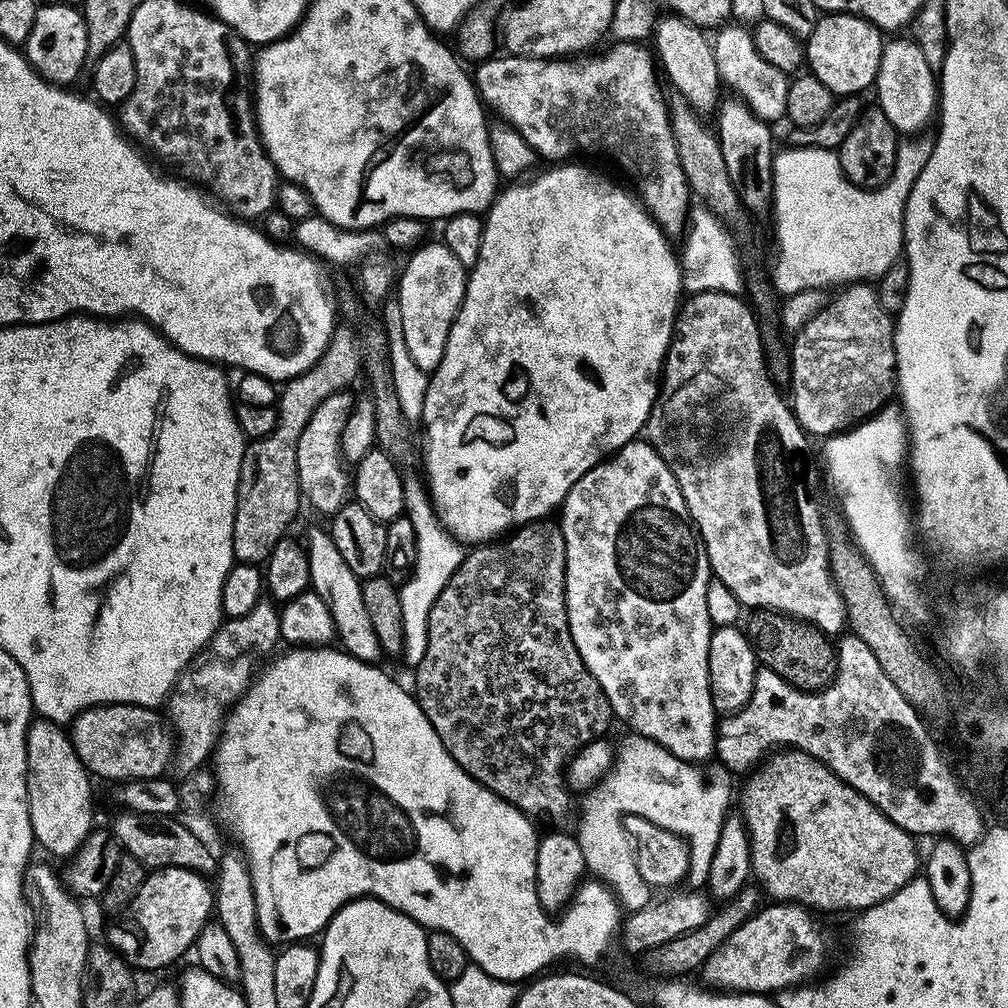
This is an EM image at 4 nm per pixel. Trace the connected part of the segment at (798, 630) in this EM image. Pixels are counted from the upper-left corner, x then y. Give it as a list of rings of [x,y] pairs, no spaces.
[[[755,611],[746,631],[756,652],[757,661],[765,668],[771,668],[788,684],[804,692],[821,692],[837,676],[838,654],[831,639],[818,631],[815,626],[779,612]]]

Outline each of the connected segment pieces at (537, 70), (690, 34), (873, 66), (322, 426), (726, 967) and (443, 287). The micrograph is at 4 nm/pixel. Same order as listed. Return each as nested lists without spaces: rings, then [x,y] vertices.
[[[616,44],[609,52],[582,62],[578,58],[500,55],[483,61],[477,67],[480,69],[474,72],[476,91],[481,101],[500,115],[497,117],[501,121],[516,129],[541,161],[568,162],[575,157],[572,155],[576,151],[593,152],[596,156],[613,160],[632,179],[635,195],[655,218],[664,235],[669,238],[685,235],[690,220],[690,189],[678,156],[678,146],[674,142],[668,100],[656,81],[658,64],[651,51],[648,53],[640,44]]]
[[[666,14],[666,17],[659,20],[656,26],[656,48],[654,47],[661,69],[666,70],[675,91],[683,97],[685,101],[696,112],[701,114],[713,113],[722,93],[722,81],[718,74],[717,59],[714,58],[714,52],[711,41],[697,26],[675,14]]]
[[[849,12],[824,14],[816,20],[813,32],[806,40],[806,64],[811,75],[829,86],[836,84],[875,85],[878,66],[886,40],[879,28]]]
[[[341,390],[326,397],[314,410],[310,422],[307,422],[305,430],[298,439],[300,495],[307,503],[309,500],[318,511],[325,512],[325,517],[328,518],[335,516],[341,507],[349,503],[350,489],[354,484],[353,477],[346,467],[346,461],[340,454],[342,430],[346,426],[346,418],[350,418],[354,403],[354,396],[351,394],[351,391]]]
[[[772,902],[769,905],[742,922],[742,926],[706,958],[702,969],[705,985],[726,992],[779,994],[786,988],[803,986],[825,971],[828,936],[815,920],[817,917],[803,904]]]
[[[424,242],[411,253],[412,256],[398,272],[398,299],[402,306],[402,335],[406,337],[406,346],[410,349],[410,358],[414,358],[417,366],[432,373],[442,362],[442,354],[446,350],[446,338],[450,334],[450,326],[462,306],[464,291],[468,285],[468,272],[450,254],[443,242],[428,244]]]

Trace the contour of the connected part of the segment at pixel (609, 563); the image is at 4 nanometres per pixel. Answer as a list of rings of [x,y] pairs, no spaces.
[[[647,439],[631,440],[626,446],[613,452],[606,460],[599,464],[578,482],[566,494],[564,503],[558,512],[558,523],[562,530],[562,538],[566,542],[566,606],[568,607],[568,621],[570,634],[574,638],[574,646],[578,646],[578,654],[582,654],[582,662],[594,678],[598,678],[598,686],[606,694],[612,707],[612,715],[617,721],[629,724],[631,731],[638,736],[645,736],[658,742],[670,754],[680,760],[687,760],[690,764],[699,765],[713,759],[716,750],[716,725],[718,714],[710,698],[710,678],[708,677],[708,655],[710,654],[710,638],[714,627],[707,610],[707,586],[713,579],[712,567],[708,564],[708,555],[704,549],[704,541],[696,531],[688,514],[686,498],[682,498],[680,481],[677,473],[659,456],[657,449]]]

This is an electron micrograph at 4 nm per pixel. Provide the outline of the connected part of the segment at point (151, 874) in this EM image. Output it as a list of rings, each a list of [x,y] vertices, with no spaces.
[[[158,868],[149,871],[144,877],[137,896],[128,908],[115,917],[116,920],[108,928],[106,943],[133,969],[164,968],[172,964],[184,951],[191,949],[196,943],[198,934],[209,923],[214,912],[214,888],[203,875],[188,868]]]

